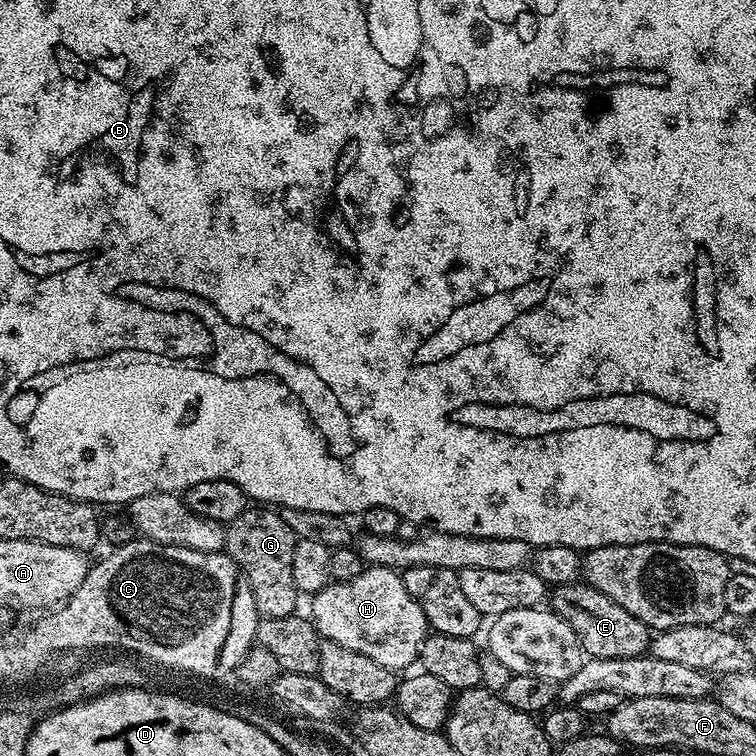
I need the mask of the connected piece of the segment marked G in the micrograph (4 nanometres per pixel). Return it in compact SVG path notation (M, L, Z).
M249 506L226 526L224 551L235 562L254 594L254 606L263 619L286 618L297 611L294 586L294 530L272 506Z

